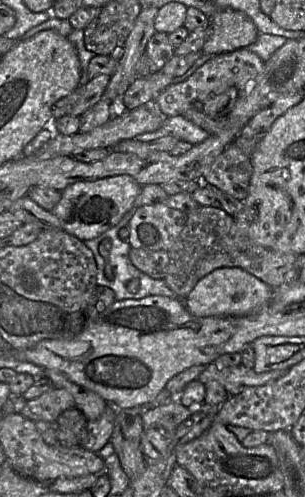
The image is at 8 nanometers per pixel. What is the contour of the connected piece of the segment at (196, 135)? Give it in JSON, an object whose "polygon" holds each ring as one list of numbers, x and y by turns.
{"polygon":[[185,115,168,117,165,123,156,131,142,133,135,140,148,142,163,137,176,137,197,145,206,140,210,134]]}

